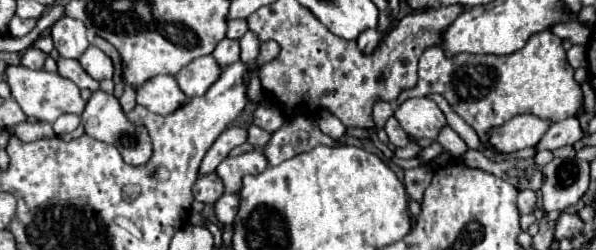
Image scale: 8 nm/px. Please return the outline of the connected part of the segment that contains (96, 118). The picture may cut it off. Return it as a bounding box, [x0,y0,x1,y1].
[81,90,153,166]

